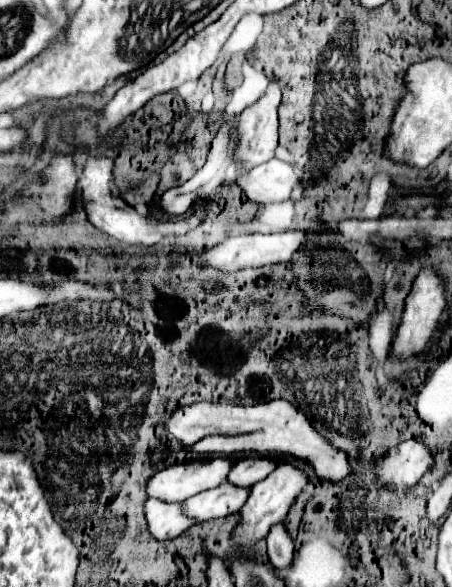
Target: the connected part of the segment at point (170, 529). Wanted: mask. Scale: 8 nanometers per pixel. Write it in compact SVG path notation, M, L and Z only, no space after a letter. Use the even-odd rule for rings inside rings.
M149 498L145 502L143 516L147 522L147 530L155 540L177 538L191 526L189 518L183 518L179 504L163 504L155 498Z

